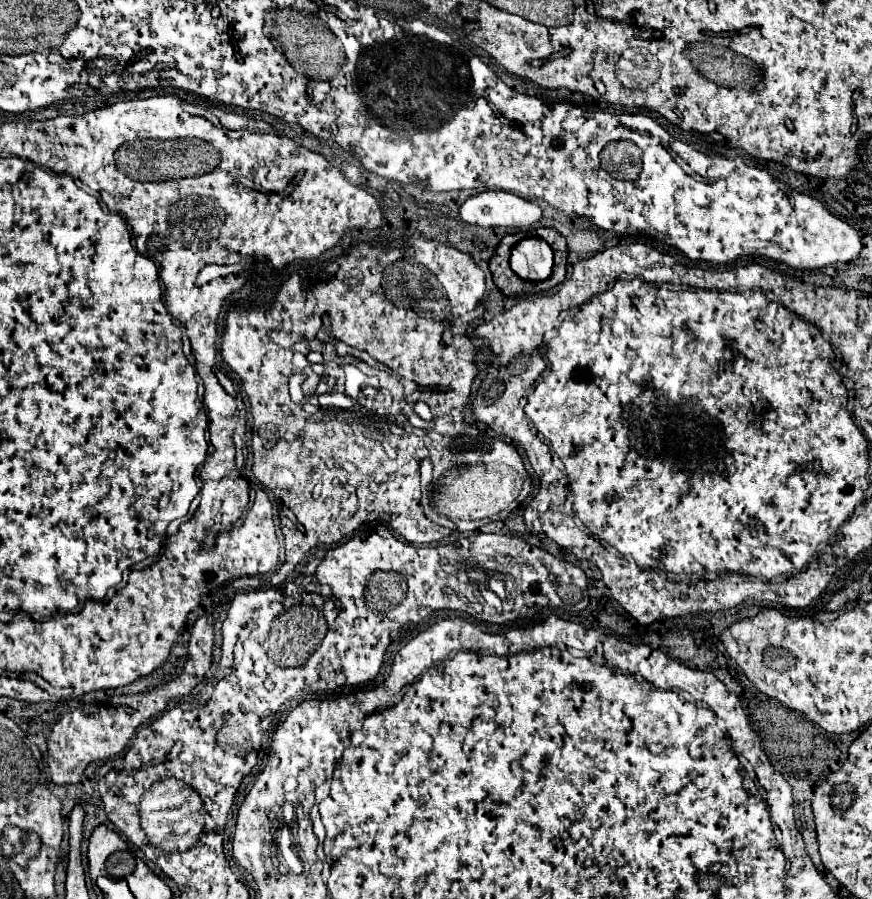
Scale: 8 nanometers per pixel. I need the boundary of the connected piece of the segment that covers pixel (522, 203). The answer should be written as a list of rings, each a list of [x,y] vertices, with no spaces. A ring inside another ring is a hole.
[[[500,189],[472,195],[460,207],[460,219],[480,227],[530,227],[540,217],[542,209],[538,203]]]

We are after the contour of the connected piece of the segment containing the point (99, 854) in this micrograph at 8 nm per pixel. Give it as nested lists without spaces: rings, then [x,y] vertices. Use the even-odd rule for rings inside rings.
[[[98,825],[98,827],[92,831],[90,839],[88,839],[88,873],[90,873],[92,881],[96,879],[96,875],[102,875],[102,873],[104,873],[102,859],[104,859],[108,853],[128,849],[128,844],[116,831],[108,829],[106,825]]]

